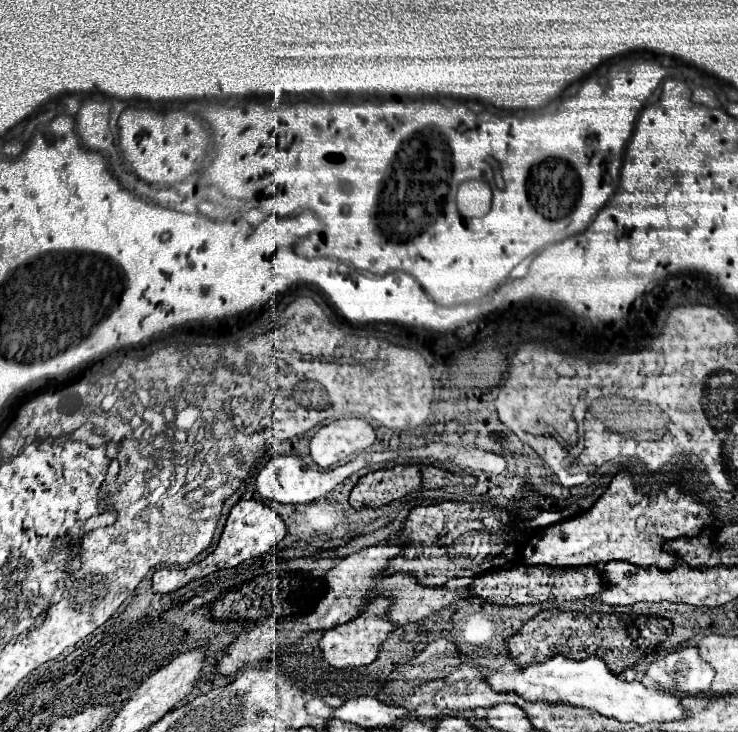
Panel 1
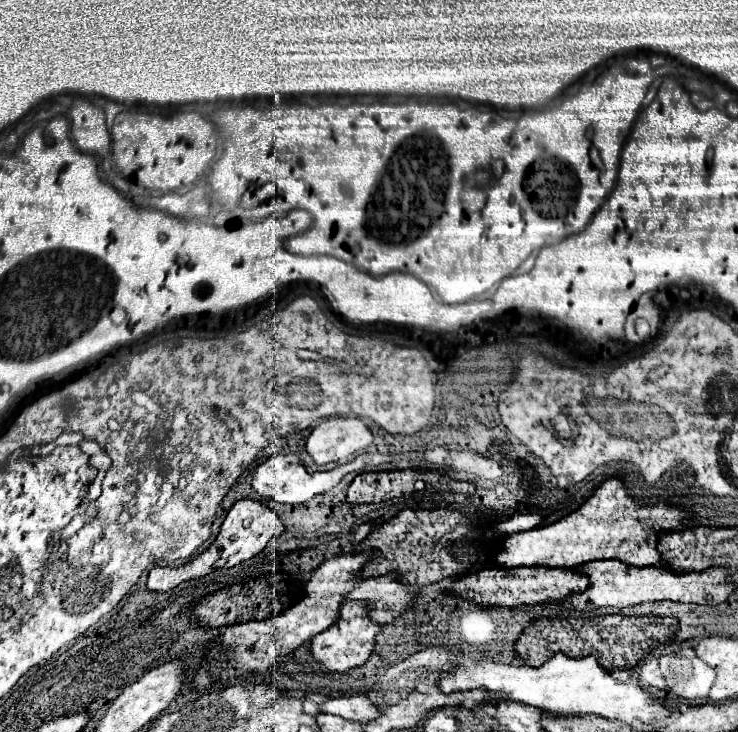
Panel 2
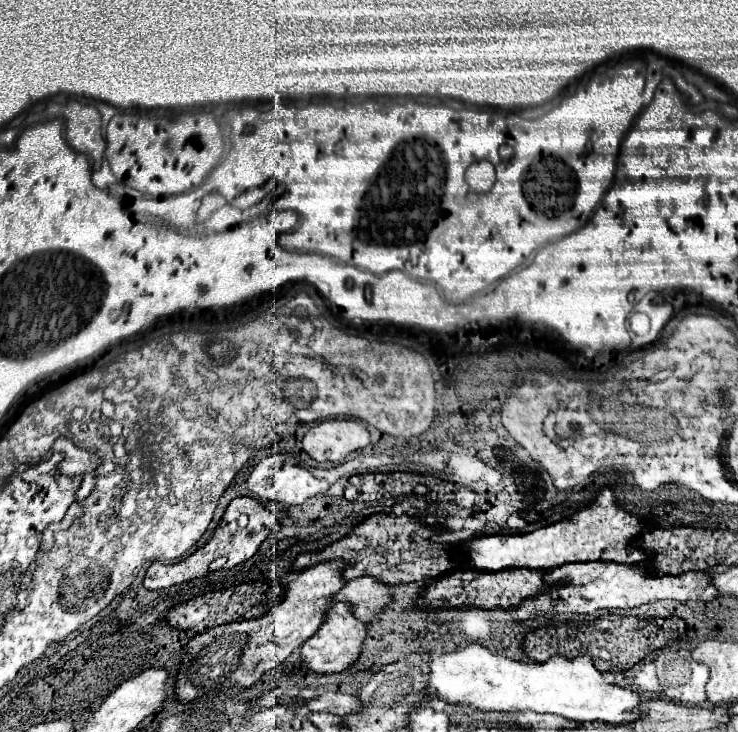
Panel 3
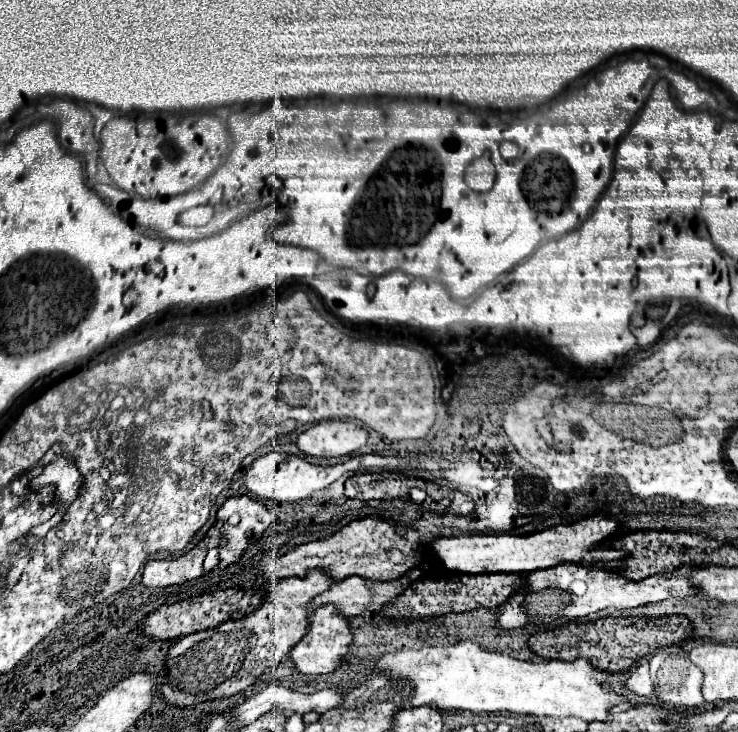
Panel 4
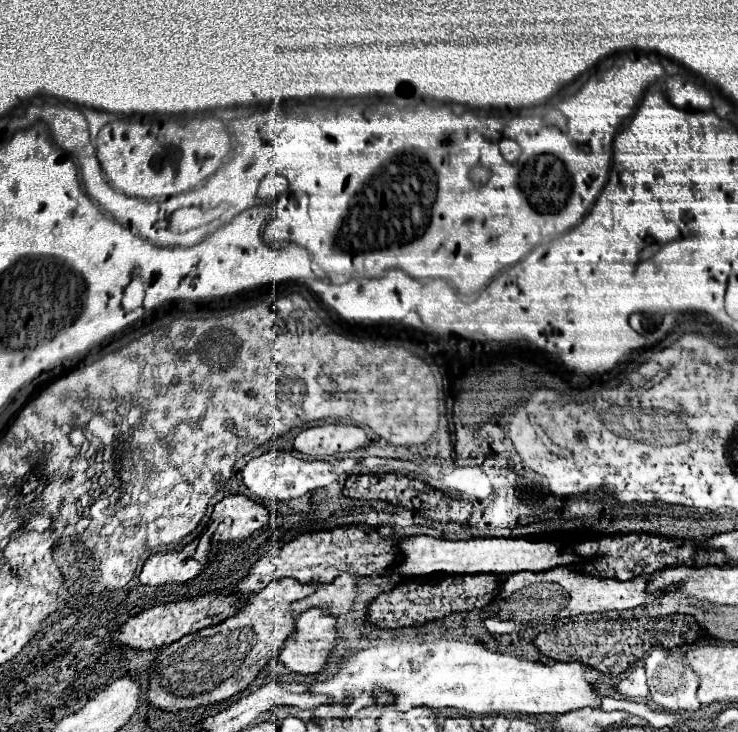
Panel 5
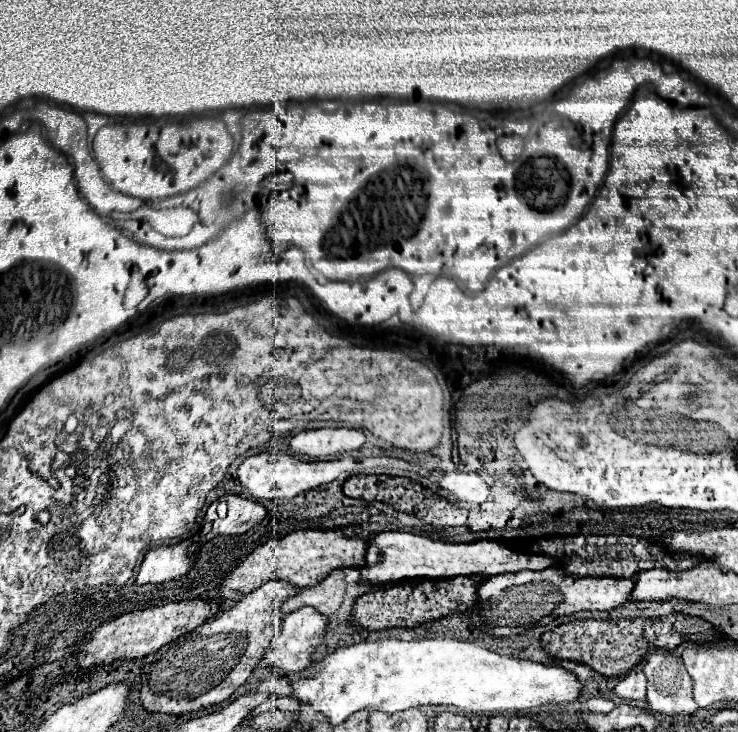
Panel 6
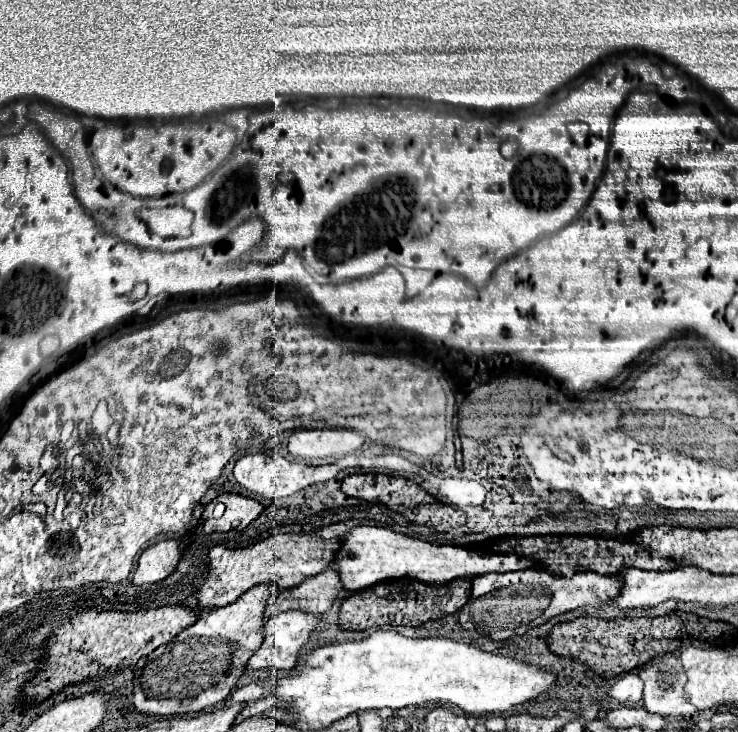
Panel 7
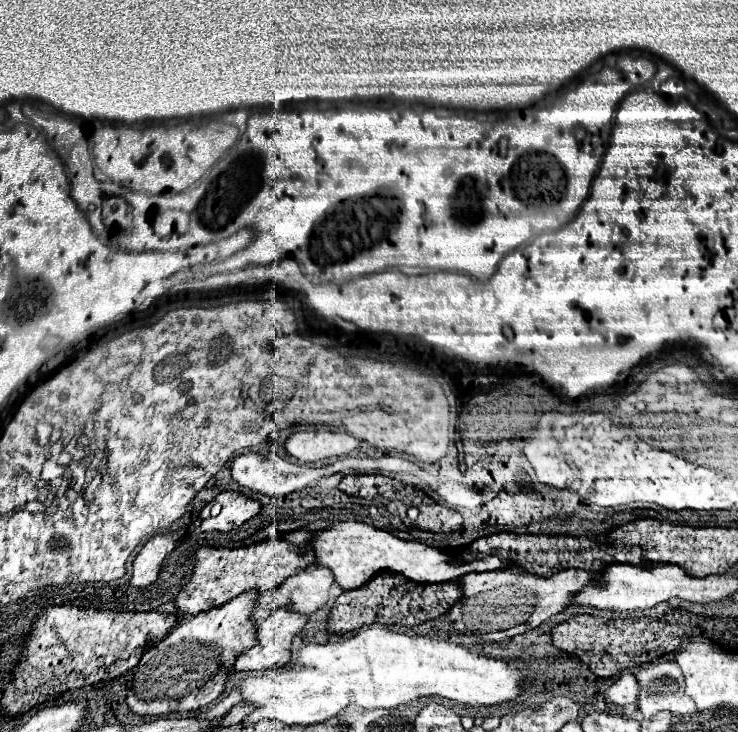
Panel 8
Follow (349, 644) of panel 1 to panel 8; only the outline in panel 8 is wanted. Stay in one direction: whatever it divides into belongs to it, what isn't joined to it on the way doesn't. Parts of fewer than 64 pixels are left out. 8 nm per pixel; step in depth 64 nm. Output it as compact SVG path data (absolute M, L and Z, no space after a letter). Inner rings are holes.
M274 610L264 622L256 624L256 646L244 650L234 664L234 670L266 670L284 666L290 660L292 638L306 624L304 614Z

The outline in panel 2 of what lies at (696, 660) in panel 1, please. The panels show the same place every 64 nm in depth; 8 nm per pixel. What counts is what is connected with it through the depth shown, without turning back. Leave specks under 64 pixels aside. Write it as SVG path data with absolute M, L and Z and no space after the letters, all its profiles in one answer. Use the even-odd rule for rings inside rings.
M692 648L660 656L658 664L664 680L668 682L670 696L676 700L706 702L708 688L712 686L716 674L694 654Z

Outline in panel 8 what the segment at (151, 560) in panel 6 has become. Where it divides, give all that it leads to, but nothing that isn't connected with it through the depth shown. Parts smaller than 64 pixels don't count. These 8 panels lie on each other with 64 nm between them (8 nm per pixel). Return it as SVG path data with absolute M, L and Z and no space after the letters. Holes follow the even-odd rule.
M164 532L164 534L152 536L142 546L138 556L134 558L130 586L148 586L148 584L152 584L158 576L158 570L162 566L164 556L174 550L176 540L178 540L178 532Z

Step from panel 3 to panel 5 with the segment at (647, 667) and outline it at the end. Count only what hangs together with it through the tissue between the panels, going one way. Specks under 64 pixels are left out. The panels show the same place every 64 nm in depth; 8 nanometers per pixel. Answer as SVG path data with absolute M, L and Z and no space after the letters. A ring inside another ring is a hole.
M636 664L634 668L628 670L626 678L622 678L618 684L618 692L628 700L644 700L648 696L646 674L642 664Z

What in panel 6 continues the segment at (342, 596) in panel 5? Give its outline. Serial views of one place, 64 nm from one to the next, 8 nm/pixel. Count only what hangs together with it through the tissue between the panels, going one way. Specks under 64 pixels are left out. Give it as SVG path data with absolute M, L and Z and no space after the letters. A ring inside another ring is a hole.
M344 570L330 572L316 586L300 588L294 596L288 596L280 610L282 610L282 614L288 614L288 612L294 612L302 606L312 606L312 608L316 608L316 612L330 616L338 610L342 596L344 596L344 588L346 588Z

